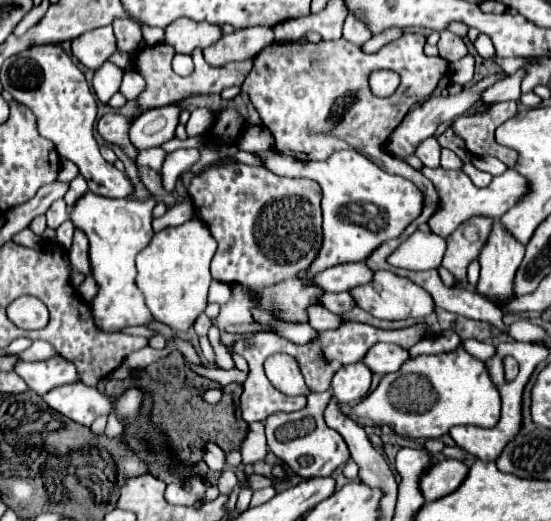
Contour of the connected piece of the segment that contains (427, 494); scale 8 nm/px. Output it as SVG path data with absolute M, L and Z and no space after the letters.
M442 460L434 464L420 478L422 496L426 498L426 502L432 502L454 492L466 478L466 472L468 468L458 460Z

